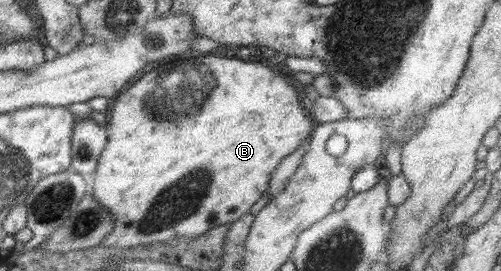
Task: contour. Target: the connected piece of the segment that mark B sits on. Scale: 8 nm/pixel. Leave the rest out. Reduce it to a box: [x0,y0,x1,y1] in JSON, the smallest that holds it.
[92,52,316,249]

